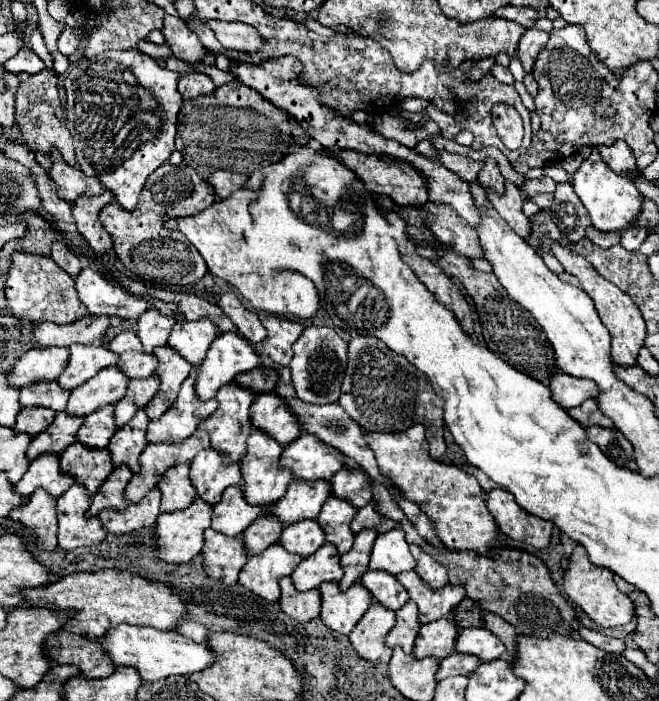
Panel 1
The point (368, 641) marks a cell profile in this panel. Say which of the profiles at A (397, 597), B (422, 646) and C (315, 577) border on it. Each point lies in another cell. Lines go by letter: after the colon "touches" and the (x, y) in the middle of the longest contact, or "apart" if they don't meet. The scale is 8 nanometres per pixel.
A: touches (383, 606)
B: apart
C: apart

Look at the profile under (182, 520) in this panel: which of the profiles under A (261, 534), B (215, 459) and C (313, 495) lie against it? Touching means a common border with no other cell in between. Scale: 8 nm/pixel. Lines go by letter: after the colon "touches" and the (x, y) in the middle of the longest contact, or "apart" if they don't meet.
A: apart
B: touches (204, 501)
C: apart

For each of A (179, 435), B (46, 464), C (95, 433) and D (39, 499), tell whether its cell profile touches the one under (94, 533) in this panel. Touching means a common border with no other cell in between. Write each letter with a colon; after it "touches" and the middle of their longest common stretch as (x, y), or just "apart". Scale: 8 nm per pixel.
A: apart
B: touches (66, 490)
C: apart
D: touches (57, 523)

